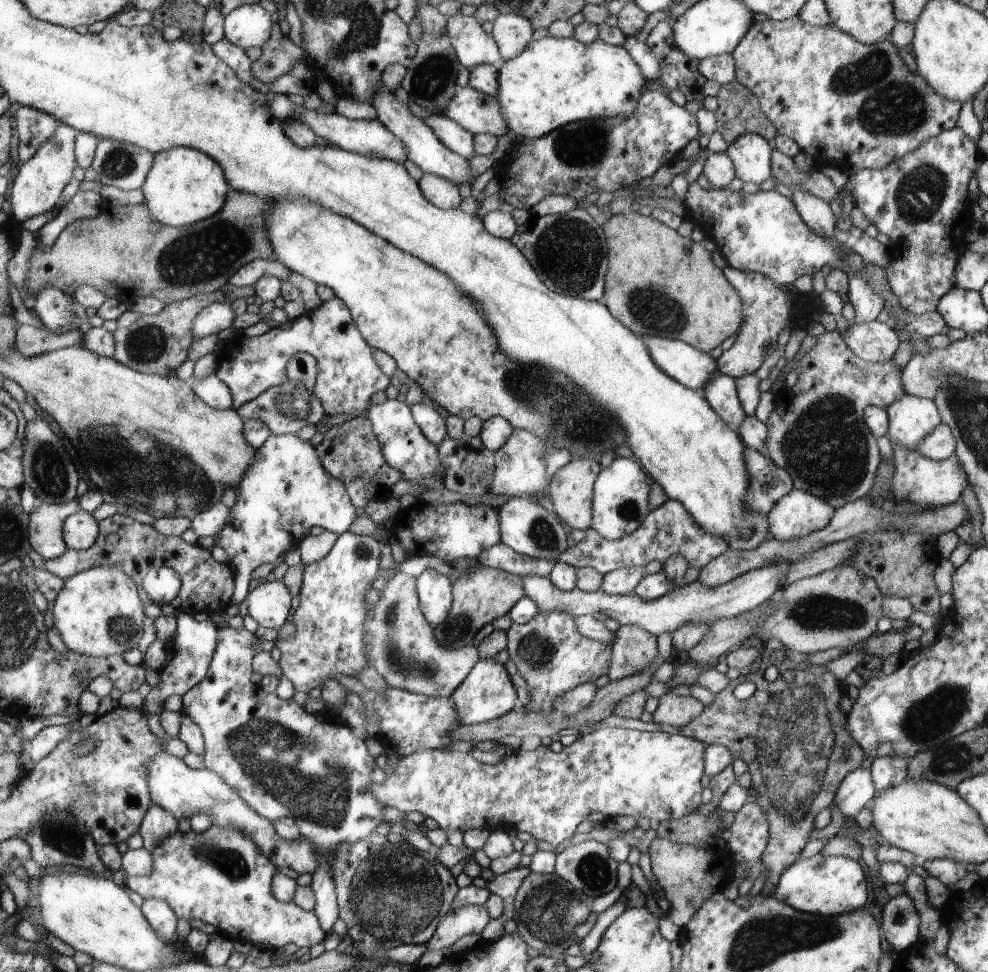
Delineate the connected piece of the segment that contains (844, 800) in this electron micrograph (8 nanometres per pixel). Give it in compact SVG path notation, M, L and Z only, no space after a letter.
M858 767L846 775L834 798L834 806L844 816L846 822L855 819L856 815L875 797L871 770Z

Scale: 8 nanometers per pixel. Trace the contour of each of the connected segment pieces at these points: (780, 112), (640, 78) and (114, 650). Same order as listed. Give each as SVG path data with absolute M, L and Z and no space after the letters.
M792 17L783 21L768 20L760 22L755 20L750 30L743 36L742 42L738 44L734 51L731 52L735 62L735 79L750 89L760 101L762 112L768 117L768 120L774 124L778 134L787 136L795 140L801 150L806 154L813 156L814 166L821 170L821 166L826 163L832 163L838 168L856 168L862 169L883 169L896 159L903 158L904 155L912 153L916 147L923 145L928 139L934 138L942 131L956 127L956 121L960 114L961 102L958 99L948 99L940 96L924 80L923 76L914 76L902 62L898 47L894 46L889 39L875 42L874 44L860 42L852 35L842 32L838 27L828 23L824 26L814 26L800 20L800 17Z
M550 35L530 44L514 59L501 61L499 69L499 95L507 124L524 139L550 135L567 124L588 119L618 119L632 116L643 96L646 77L639 63L622 46L609 45L599 38L584 44L574 37L557 39Z
M94 567L79 572L68 580L53 602L54 627L59 630L64 644L70 651L87 657L109 657L124 654L130 648L138 647L142 638L142 622L144 622L144 604L138 596L138 586L132 578L128 578L120 568Z

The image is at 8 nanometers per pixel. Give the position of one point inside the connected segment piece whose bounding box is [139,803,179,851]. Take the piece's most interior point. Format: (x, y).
(157, 823)

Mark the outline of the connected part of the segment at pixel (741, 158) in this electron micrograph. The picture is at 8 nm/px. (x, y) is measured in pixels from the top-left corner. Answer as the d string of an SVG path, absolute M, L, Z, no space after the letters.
M741 134L728 145L726 153L735 165L735 176L743 182L761 184L770 178L774 147L763 136Z

